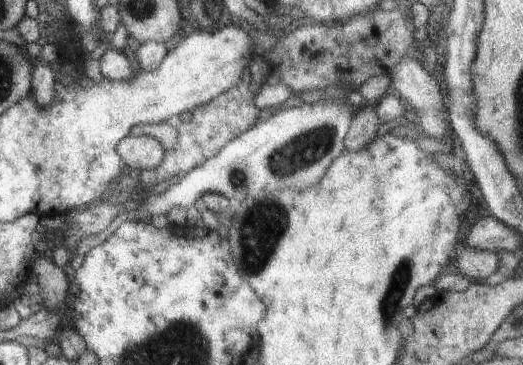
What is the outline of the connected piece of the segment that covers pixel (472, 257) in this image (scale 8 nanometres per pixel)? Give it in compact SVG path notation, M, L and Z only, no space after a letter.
M467 247L453 259L459 264L464 277L471 281L484 281L501 265L501 257L497 253Z

